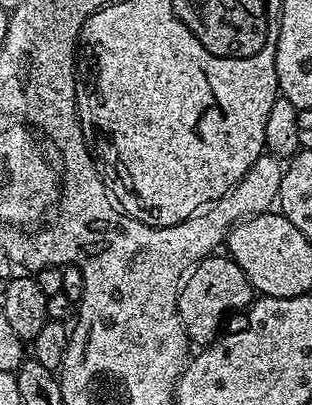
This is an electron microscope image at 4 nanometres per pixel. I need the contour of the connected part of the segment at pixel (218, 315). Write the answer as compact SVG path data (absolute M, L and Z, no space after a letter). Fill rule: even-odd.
M211 254L199 260L190 269L179 293L178 313L180 322L188 334L191 345L205 346L219 335L223 327L222 319L229 312L241 313L250 307L256 299L254 288L248 282L244 270L236 266L226 254Z

